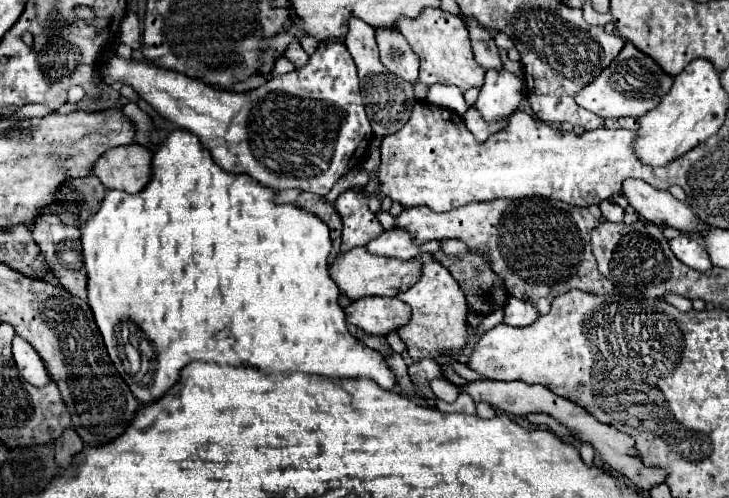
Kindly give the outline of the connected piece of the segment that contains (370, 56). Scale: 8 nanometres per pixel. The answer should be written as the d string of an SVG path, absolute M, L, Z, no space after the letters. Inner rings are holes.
M357 17L349 19L349 33L345 37L345 47L349 49L351 57L355 59L355 65L357 65L357 71L359 71L359 81L361 81L363 103L367 105L365 111L367 111L367 117L373 125L373 131L375 131L377 139L383 139L385 135L397 133L405 125L405 121L409 121L411 109L417 103L417 99L413 95L413 85L399 79L391 71L385 71L385 67L379 61L375 31L365 21L361 21ZM373 105L379 105L379 107L373 107Z

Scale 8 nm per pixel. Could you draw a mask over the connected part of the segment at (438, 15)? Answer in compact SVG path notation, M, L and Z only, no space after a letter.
M425 9L419 17L403 17L395 23L395 27L403 33L403 37L409 41L411 49L421 59L419 69L419 81L425 85L433 83L447 83L457 85L461 91L467 91L469 87L481 87L485 71L477 65L473 59L469 33L459 15L451 15L443 9Z

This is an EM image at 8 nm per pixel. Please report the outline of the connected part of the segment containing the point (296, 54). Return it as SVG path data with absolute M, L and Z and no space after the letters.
M293 39L293 43L289 43L289 49L285 49L283 57L287 57L287 59L297 67L297 69L303 67L303 65L309 61L309 55L303 51L303 47L299 45L297 39Z

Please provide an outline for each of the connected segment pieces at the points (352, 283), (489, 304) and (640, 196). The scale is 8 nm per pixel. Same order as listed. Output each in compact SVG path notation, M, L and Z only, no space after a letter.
M365 247L351 249L347 253L339 253L335 261L329 265L329 275L337 283L343 295L347 295L351 301L367 297L367 295L387 295L395 297L397 291L407 291L419 275L421 275L421 265L411 259L411 261L399 261L399 259L389 259L389 257L377 257L367 253Z
M435 253L433 257L439 259L451 271L455 281L461 285L471 311L479 315L489 315L505 307L509 297L505 291L505 285L491 271L489 263L483 257L475 253L467 253L463 259L455 259L445 253Z
M625 179L623 181L623 195L629 199L629 205L649 223L655 223L659 227L673 227L681 233L687 235L703 235L705 231L709 231L711 227L707 223L703 223L701 219L697 219L697 215L691 211L691 207L679 199L675 199L669 191L659 191L655 187L651 187L649 183L641 181L641 179Z

